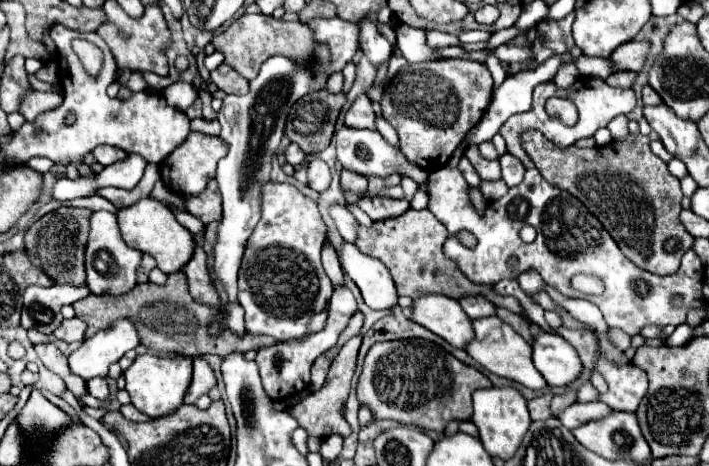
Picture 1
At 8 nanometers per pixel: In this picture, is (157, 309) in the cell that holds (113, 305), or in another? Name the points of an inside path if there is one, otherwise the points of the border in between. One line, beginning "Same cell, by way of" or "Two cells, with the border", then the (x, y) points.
Same cell, by way of (133, 312)

